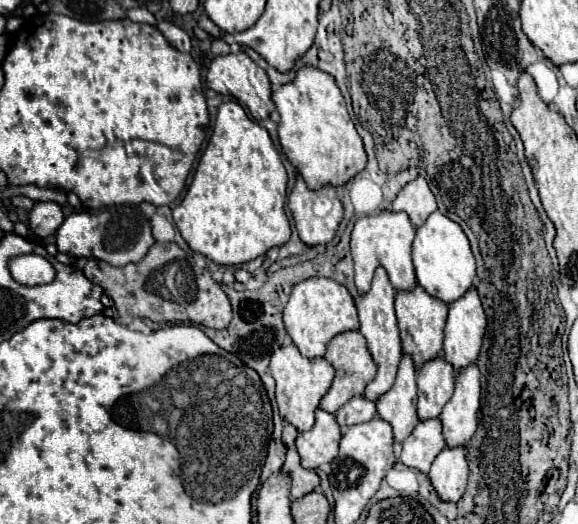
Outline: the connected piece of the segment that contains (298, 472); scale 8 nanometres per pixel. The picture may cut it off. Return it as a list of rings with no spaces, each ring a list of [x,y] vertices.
[[[288,450],[286,454],[286,462],[280,468],[282,472],[286,472],[292,478],[292,488],[290,488],[290,498],[302,498],[304,494],[312,492],[318,486],[318,474],[314,470],[304,470],[300,466],[300,456],[296,454],[296,450]]]

